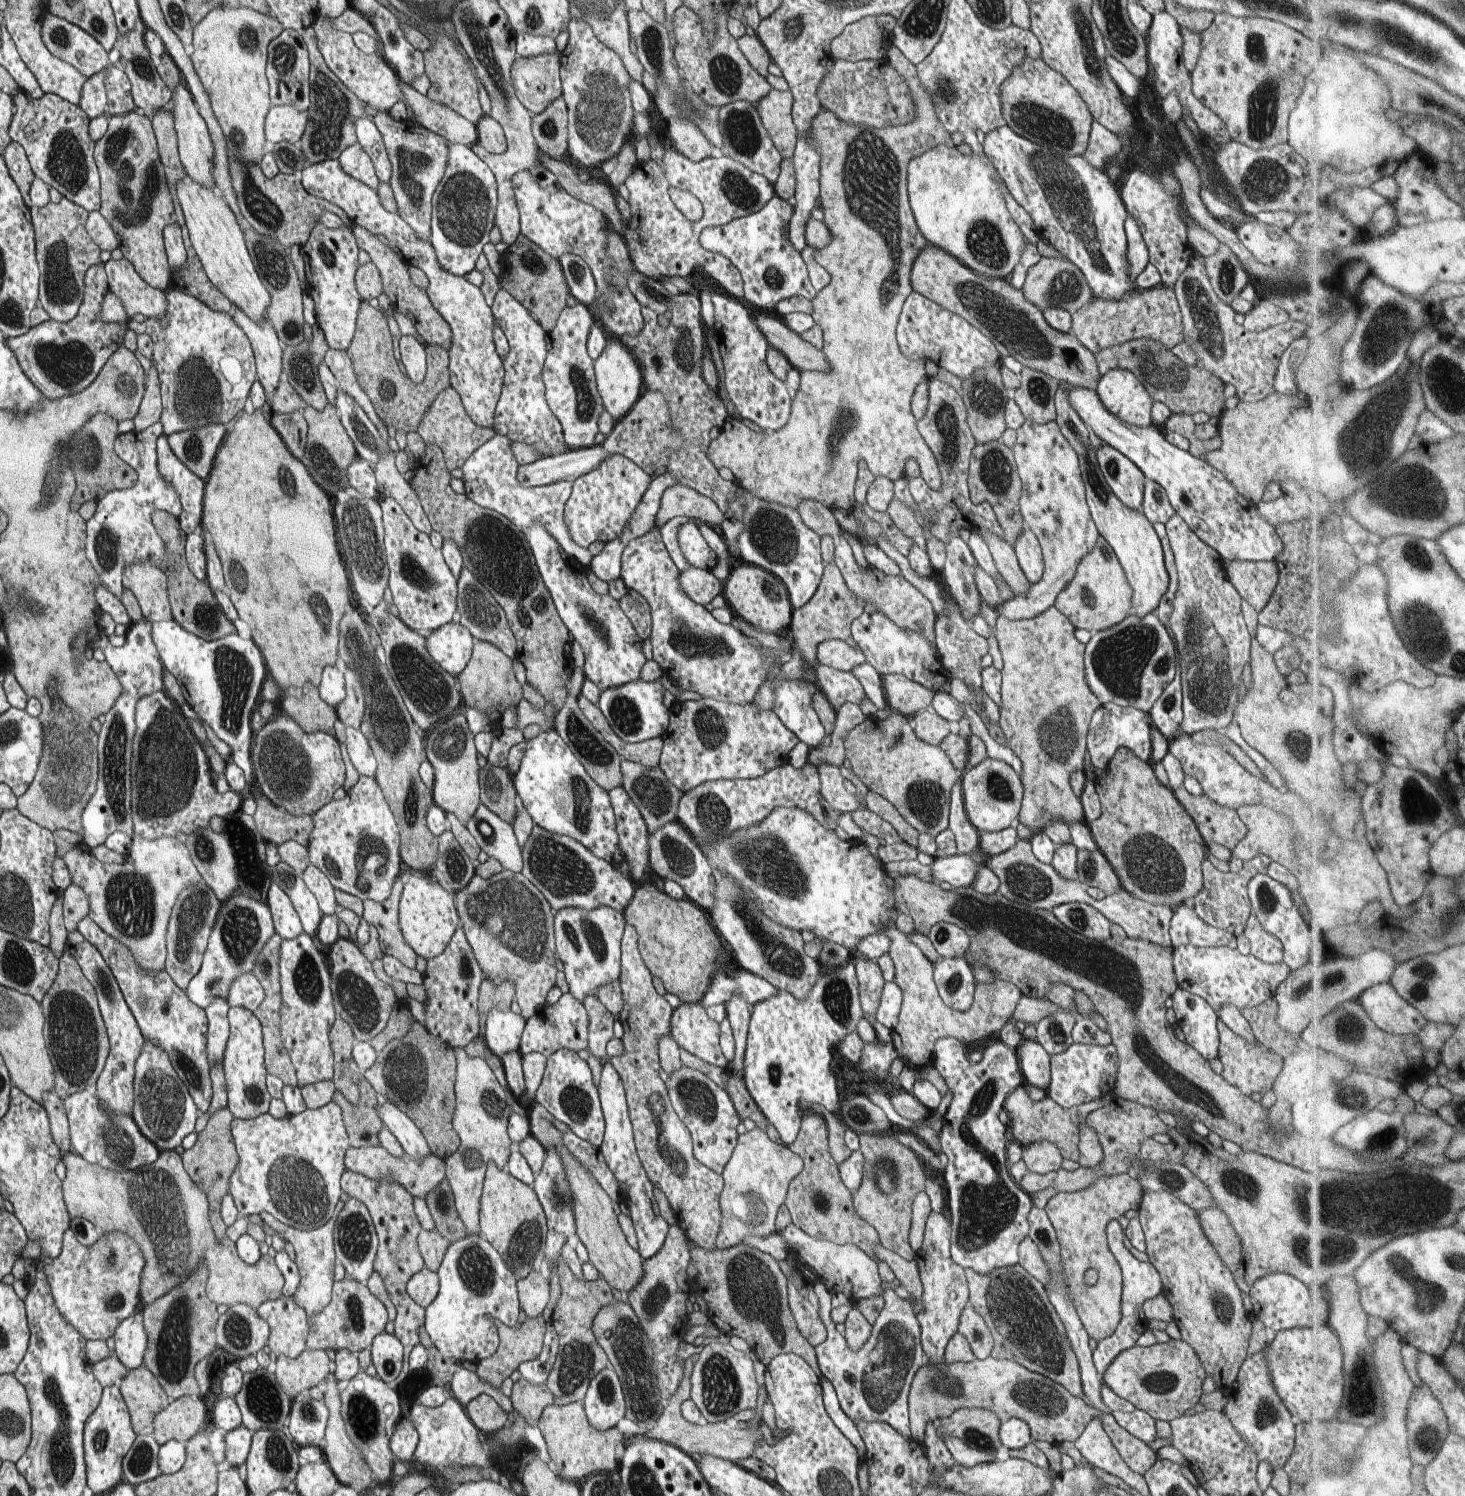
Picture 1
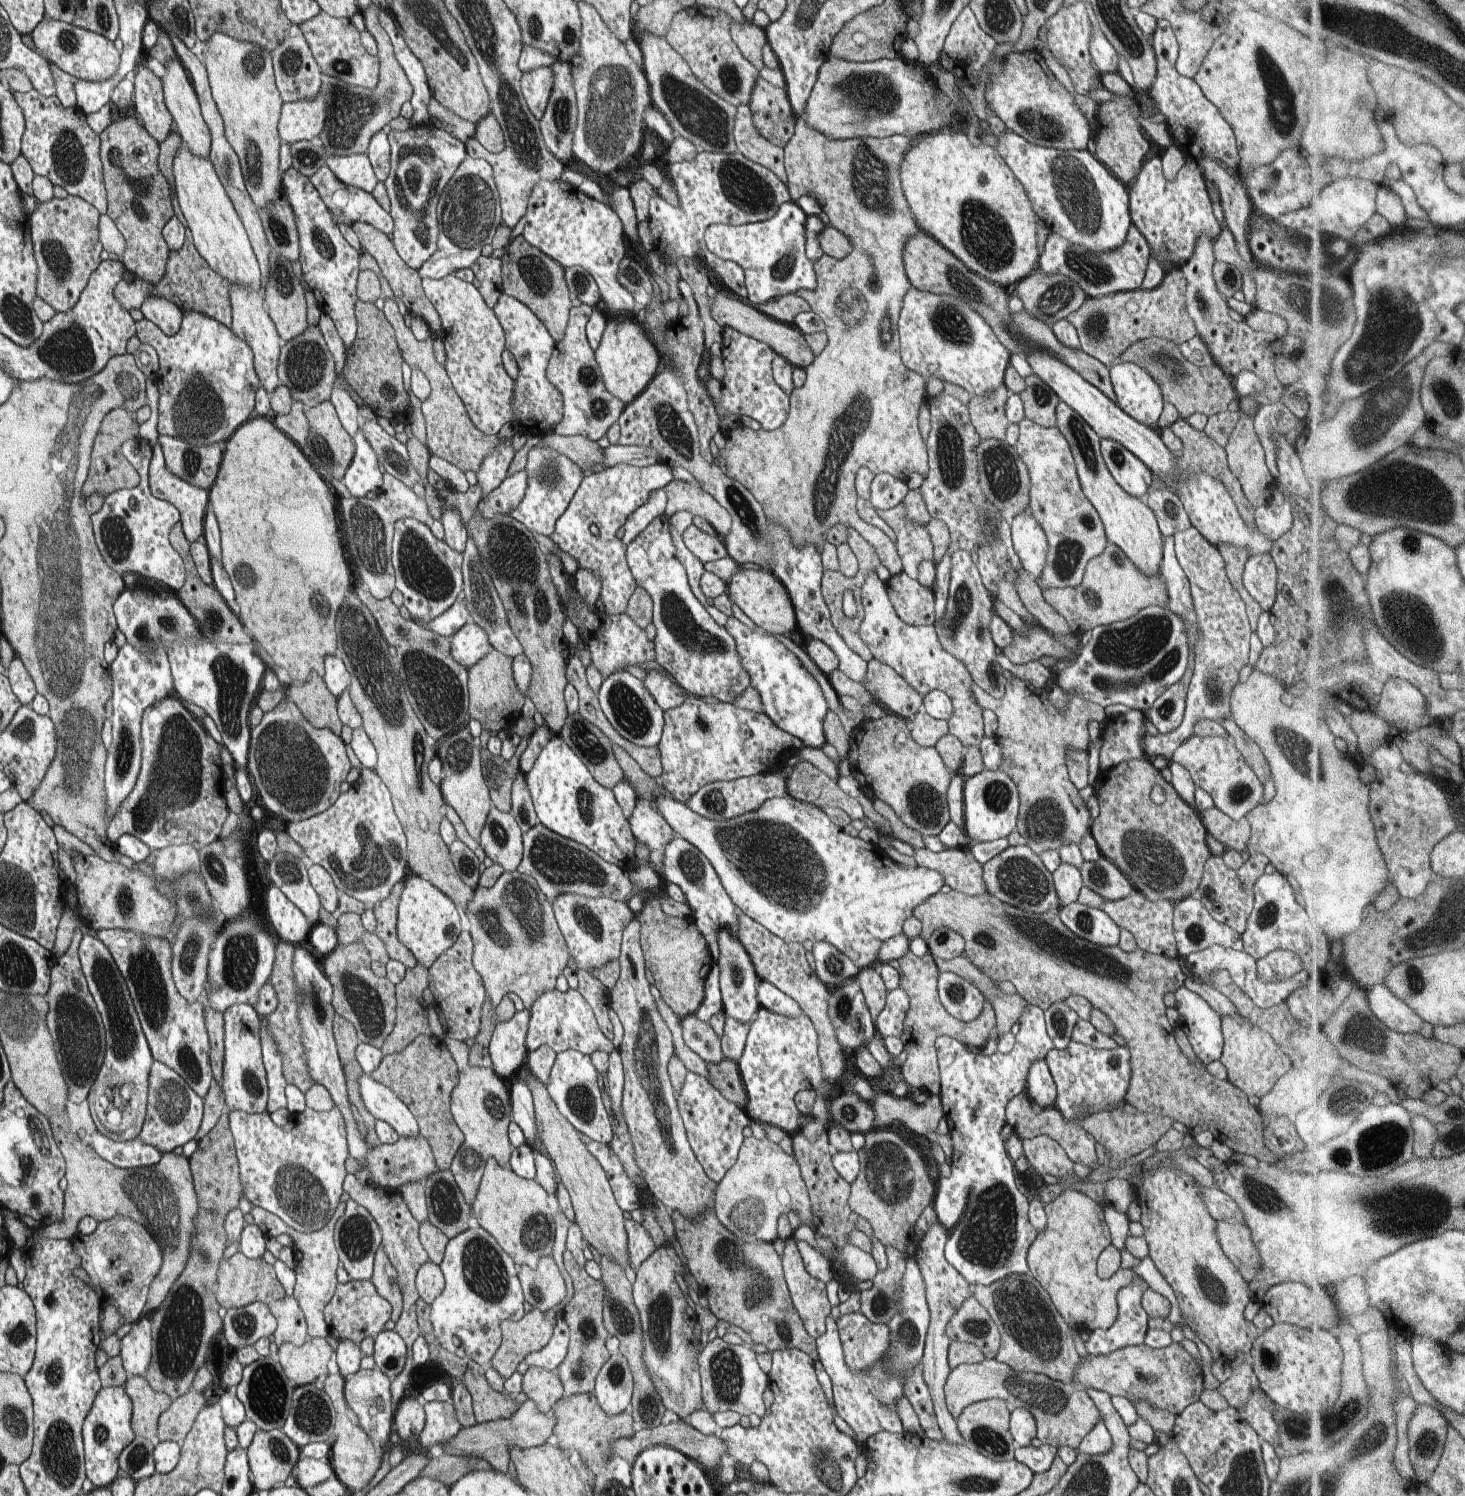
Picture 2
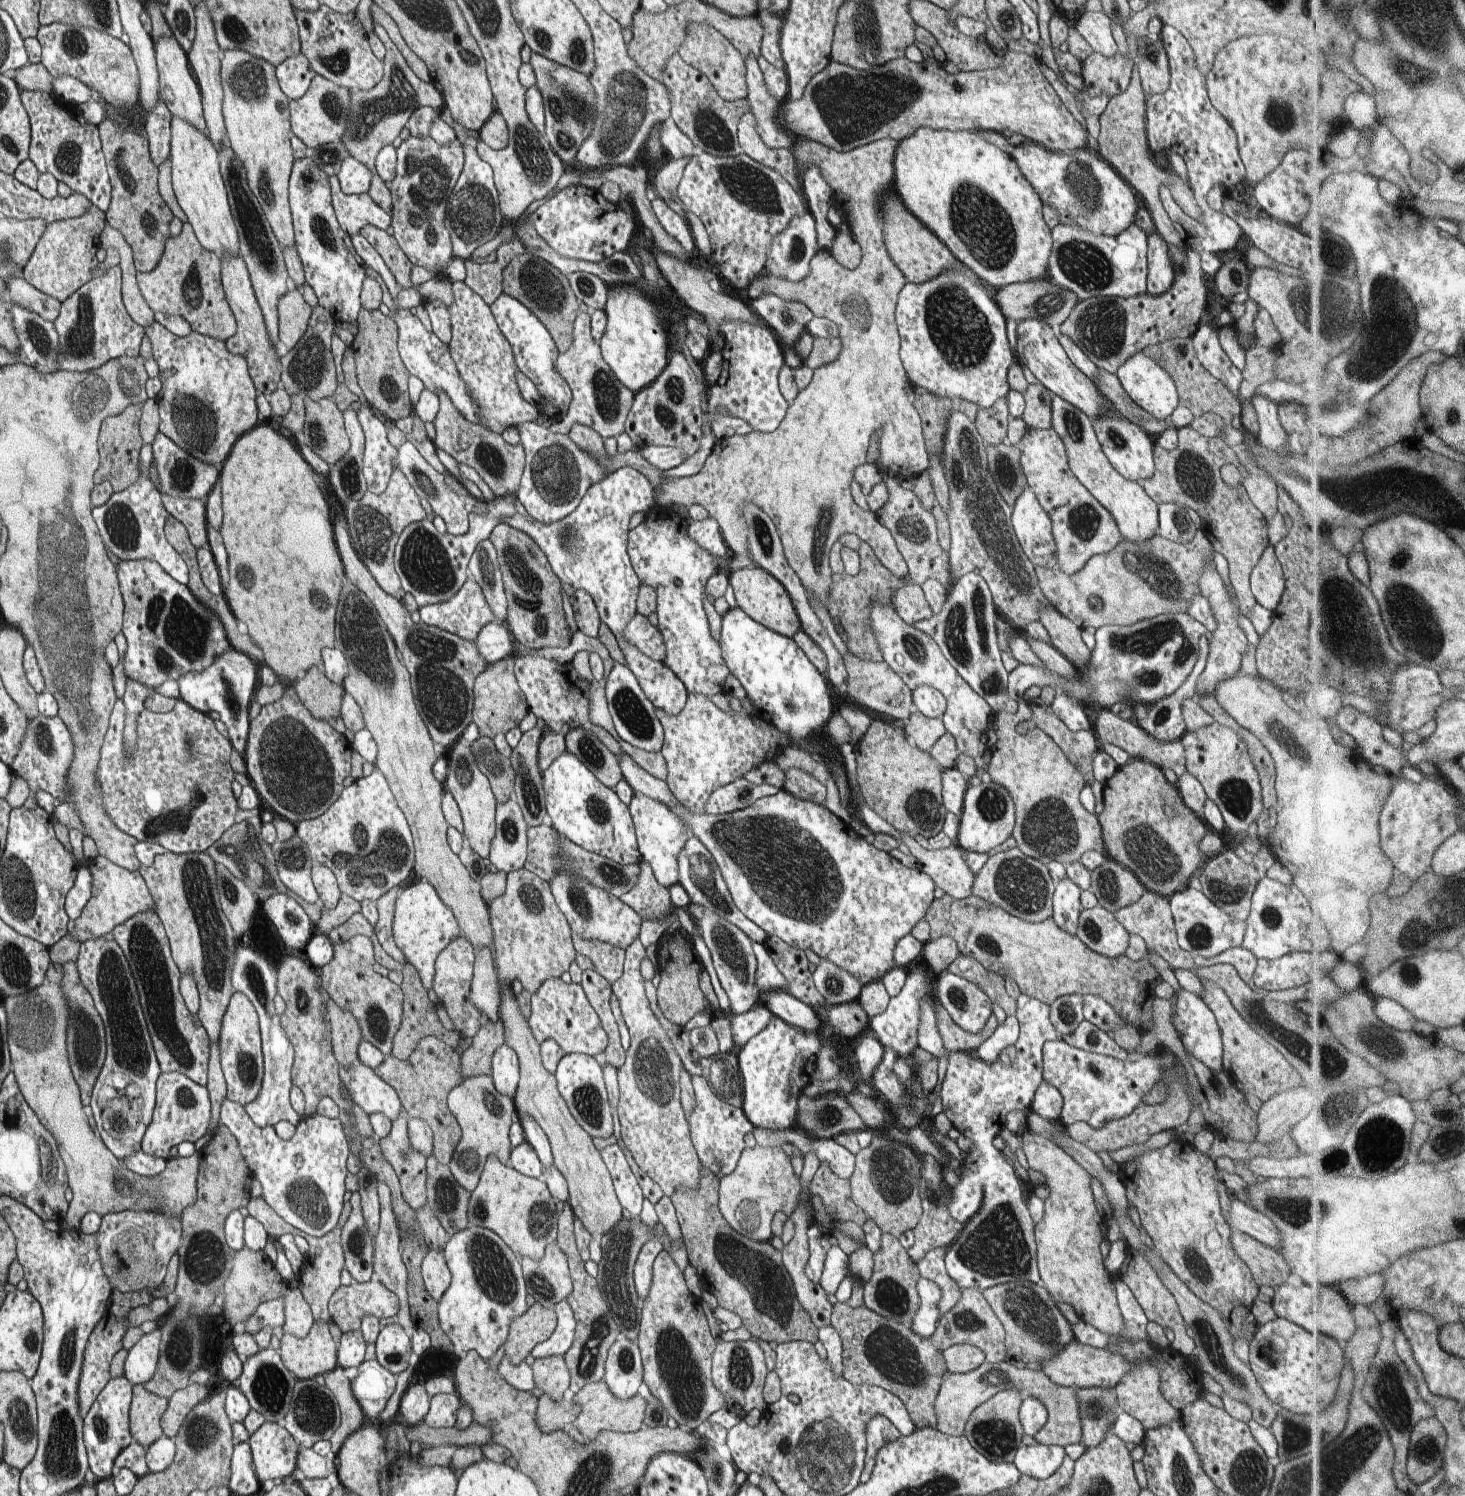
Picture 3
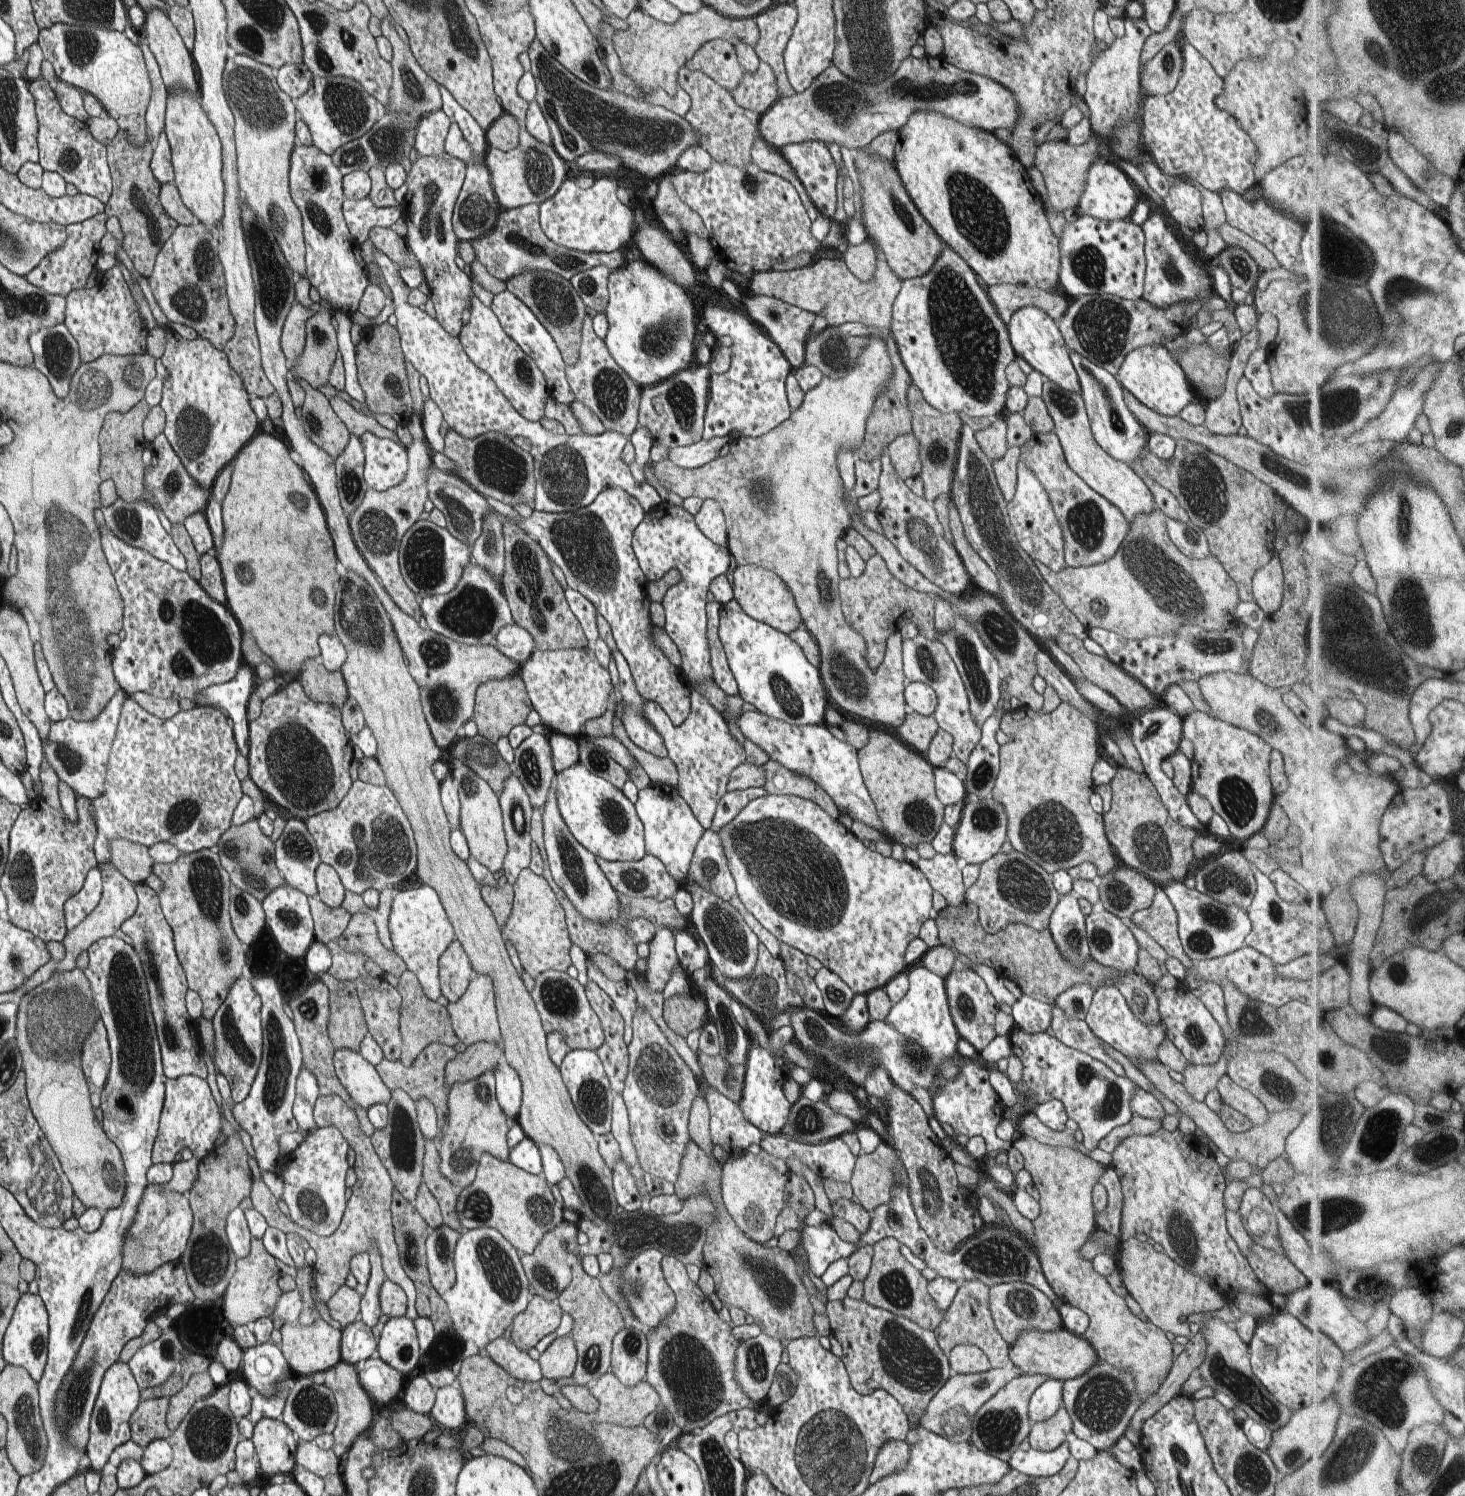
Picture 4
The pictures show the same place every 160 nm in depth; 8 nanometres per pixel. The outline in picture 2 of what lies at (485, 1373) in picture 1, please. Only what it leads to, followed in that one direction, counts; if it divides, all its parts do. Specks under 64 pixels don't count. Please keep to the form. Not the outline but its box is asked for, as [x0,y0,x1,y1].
[490,1308,557,1379]

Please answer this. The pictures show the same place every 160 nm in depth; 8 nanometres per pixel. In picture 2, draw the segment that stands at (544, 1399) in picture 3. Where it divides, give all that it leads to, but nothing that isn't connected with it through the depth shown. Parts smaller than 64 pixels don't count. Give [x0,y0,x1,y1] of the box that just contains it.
[439,1399,557,1474]

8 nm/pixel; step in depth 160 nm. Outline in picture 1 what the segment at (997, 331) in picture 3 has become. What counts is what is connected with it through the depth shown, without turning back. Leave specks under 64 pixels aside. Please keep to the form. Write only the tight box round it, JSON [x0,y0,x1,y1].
[897,292,1002,381]

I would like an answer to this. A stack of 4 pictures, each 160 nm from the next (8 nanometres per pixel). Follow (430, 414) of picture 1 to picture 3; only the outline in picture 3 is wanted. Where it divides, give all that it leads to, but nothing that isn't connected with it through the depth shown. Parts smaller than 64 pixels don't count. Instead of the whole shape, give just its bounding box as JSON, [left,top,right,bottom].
[432,392,525,497]

